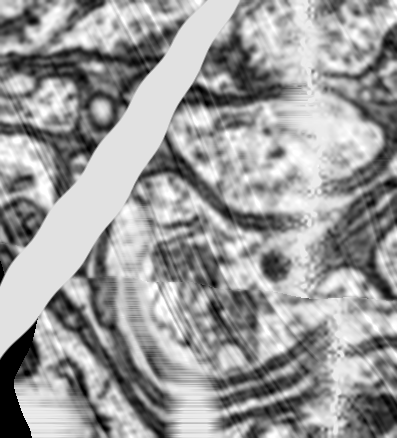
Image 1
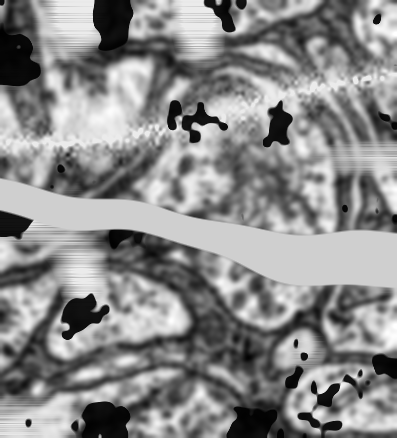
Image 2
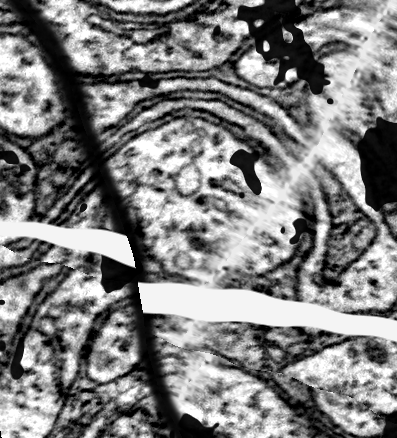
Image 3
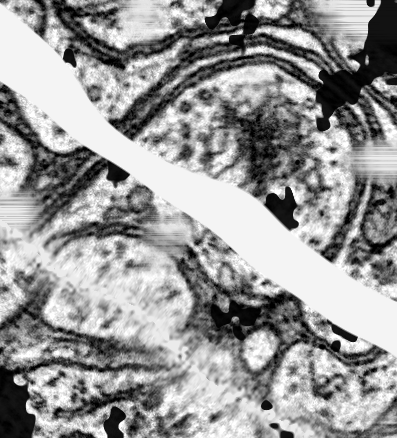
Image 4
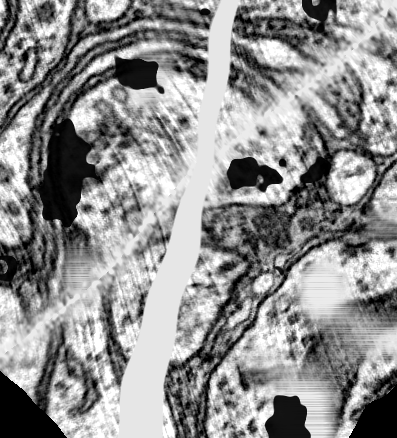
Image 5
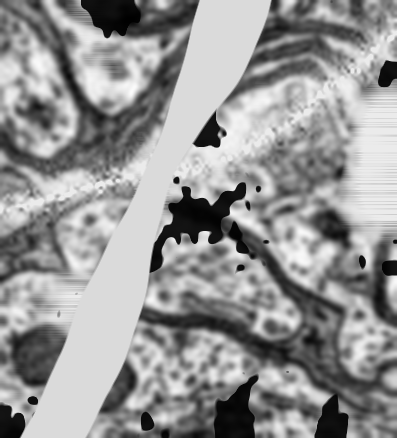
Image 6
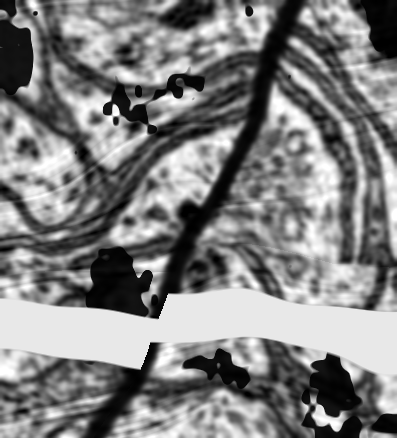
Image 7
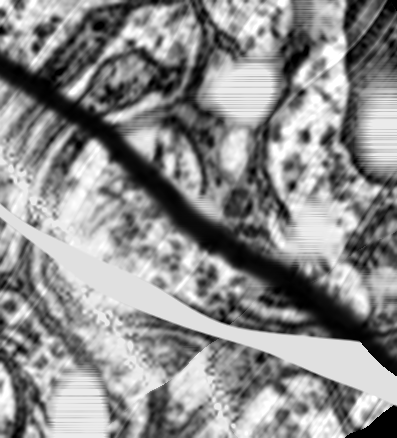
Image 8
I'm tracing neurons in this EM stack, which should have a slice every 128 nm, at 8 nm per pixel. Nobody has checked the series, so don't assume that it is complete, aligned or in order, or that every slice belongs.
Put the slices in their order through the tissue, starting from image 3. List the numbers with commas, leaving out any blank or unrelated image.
3, 8, 5, 2, 4, 7, 1, 6

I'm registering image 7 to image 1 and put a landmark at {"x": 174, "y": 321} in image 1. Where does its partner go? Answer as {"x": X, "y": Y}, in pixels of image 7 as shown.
{"x": 292, "y": 162}

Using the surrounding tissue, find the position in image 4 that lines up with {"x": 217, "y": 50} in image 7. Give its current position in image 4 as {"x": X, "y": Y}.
{"x": 171, "y": 27}

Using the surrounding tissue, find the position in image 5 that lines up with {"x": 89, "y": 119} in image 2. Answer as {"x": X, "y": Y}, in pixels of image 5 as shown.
{"x": 20, "y": 213}

